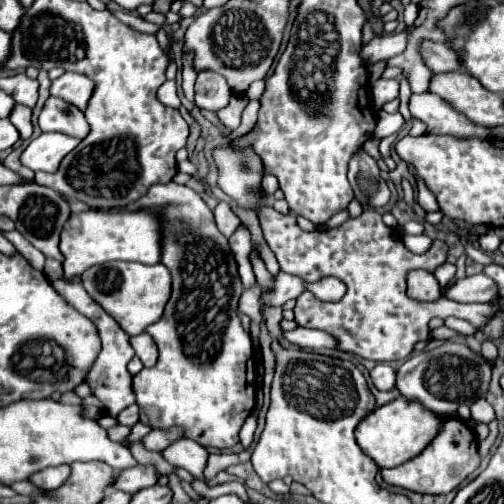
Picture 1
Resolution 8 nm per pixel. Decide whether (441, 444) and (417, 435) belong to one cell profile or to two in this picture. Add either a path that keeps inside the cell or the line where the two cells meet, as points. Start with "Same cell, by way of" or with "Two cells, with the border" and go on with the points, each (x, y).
Two cells, with the border (381, 470), (397, 467), (417, 457), (438, 434), (441, 420)

